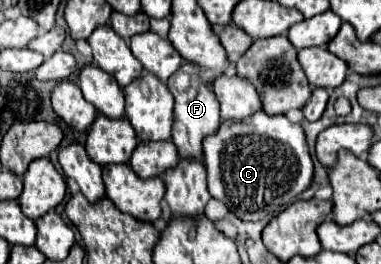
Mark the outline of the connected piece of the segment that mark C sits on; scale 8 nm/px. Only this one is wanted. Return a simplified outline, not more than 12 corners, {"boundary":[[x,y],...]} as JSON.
{"boundary":[[286,115],[222,121],[210,195],[242,221],[282,211],[314,173]]}

